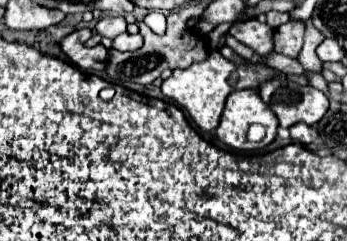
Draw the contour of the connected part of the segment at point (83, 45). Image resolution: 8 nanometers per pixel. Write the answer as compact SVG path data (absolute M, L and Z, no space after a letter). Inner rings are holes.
M89 28L73 30L69 36L61 40L61 52L81 70L103 70L107 60L107 48L99 42L95 46L89 46L89 38L93 32Z

